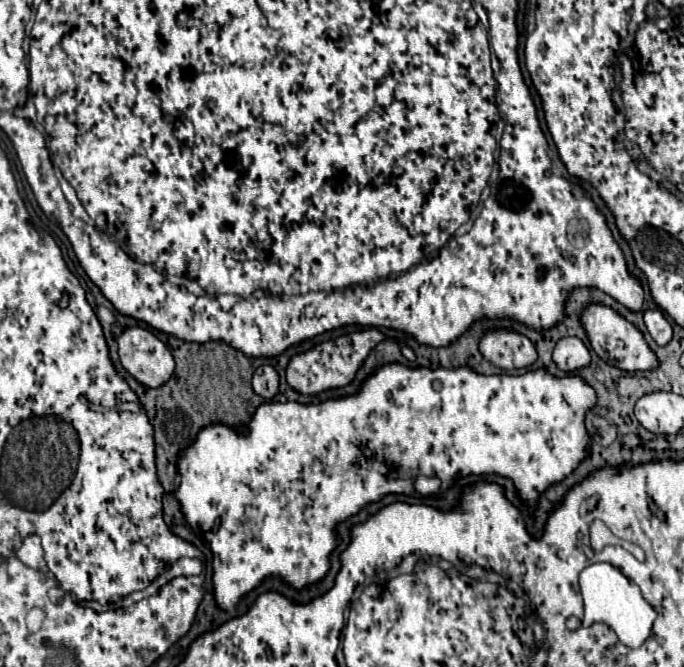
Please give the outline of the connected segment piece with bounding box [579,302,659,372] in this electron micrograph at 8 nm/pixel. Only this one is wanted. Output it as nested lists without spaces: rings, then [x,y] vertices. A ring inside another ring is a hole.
[[[587,304],[581,314],[579,314],[579,322],[585,328],[591,348],[597,352],[597,356],[601,360],[605,360],[611,366],[617,366],[625,372],[643,372],[643,370],[655,370],[655,366],[659,366],[659,358],[657,354],[649,348],[647,340],[643,338],[643,334],[625,318],[621,316],[617,310],[613,310],[611,306],[605,304]]]

